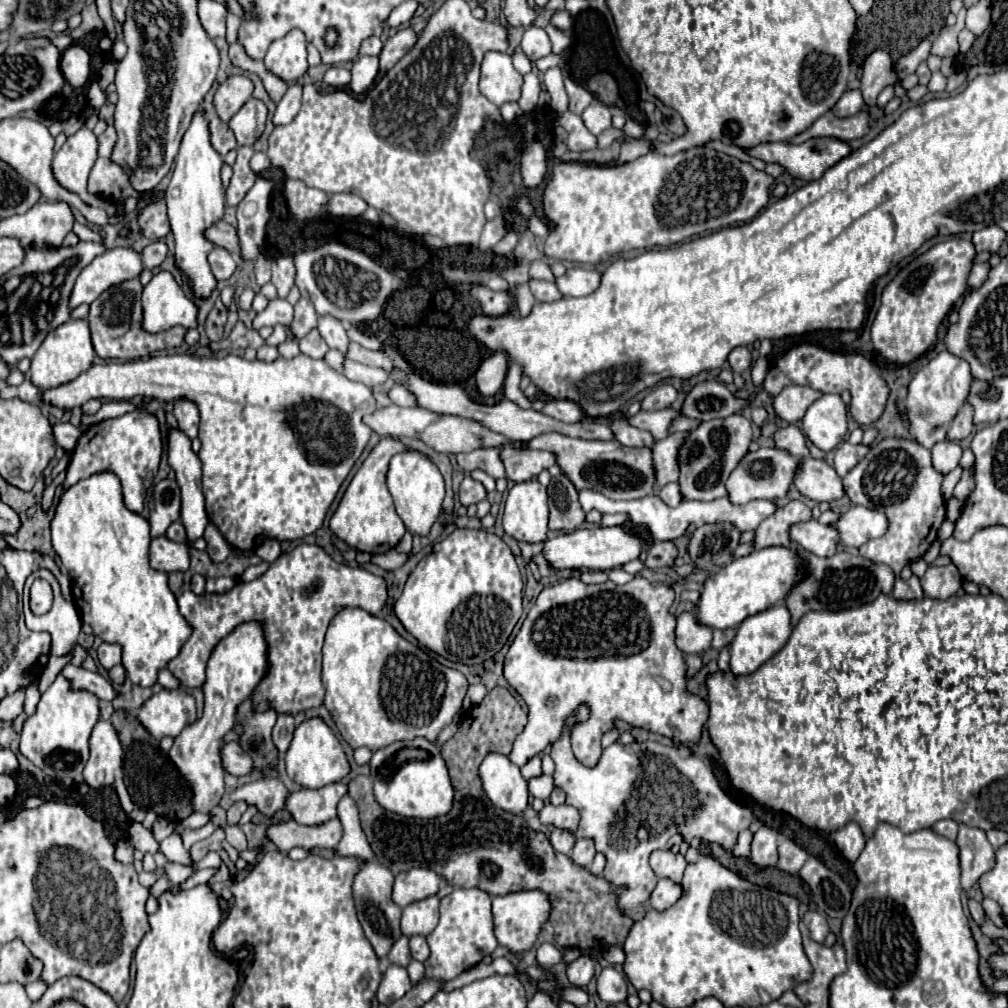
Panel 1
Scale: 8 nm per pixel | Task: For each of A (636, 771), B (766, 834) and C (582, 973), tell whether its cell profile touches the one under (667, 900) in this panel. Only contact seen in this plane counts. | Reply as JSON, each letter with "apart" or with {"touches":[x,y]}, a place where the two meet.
{"A":{"touches":[651,892]},"B":"apart","C":"apart"}

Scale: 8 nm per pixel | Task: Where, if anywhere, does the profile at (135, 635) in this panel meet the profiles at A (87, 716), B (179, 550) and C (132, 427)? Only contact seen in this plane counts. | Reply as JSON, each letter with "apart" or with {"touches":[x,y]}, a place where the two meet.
{"A":"apart","B":{"touches":[149,562]},"C":{"touches":[120,486]}}

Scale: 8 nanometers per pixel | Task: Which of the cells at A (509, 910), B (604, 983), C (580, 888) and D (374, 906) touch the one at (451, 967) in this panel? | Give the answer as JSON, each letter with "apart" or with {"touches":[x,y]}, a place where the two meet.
{"A":{"touches":[492,922]},"B":"apart","C":{"touches":[474,887]},"D":"apart"}

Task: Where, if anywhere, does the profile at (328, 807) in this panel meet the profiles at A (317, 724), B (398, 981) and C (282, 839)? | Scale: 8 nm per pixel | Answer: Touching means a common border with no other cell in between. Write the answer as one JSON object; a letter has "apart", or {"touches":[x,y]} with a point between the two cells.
{"A":{"touches":[320,787]},"B":"apart","C":{"touches":[315,824]}}

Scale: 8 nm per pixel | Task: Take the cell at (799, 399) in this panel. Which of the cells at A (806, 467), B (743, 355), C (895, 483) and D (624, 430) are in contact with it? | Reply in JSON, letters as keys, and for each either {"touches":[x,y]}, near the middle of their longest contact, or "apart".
{"A":"apart","B":"apart","C":"apart","D":"apart"}

